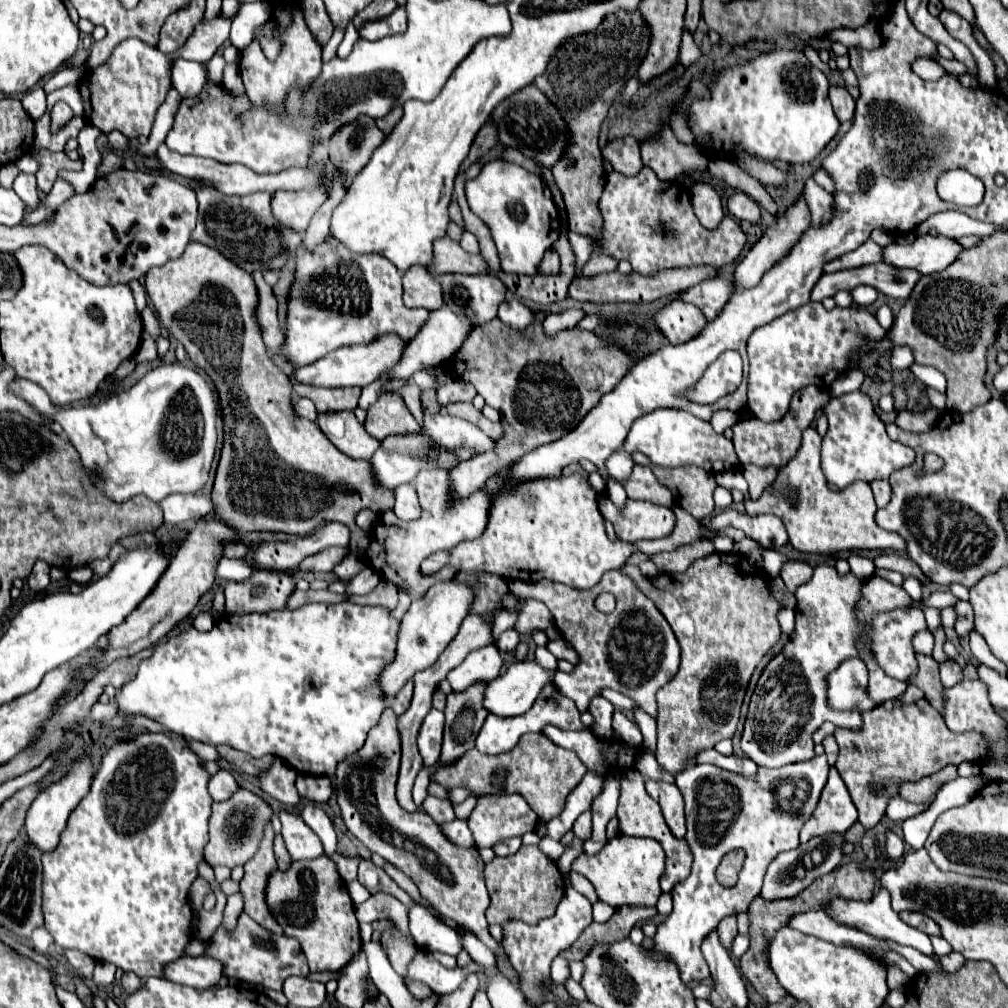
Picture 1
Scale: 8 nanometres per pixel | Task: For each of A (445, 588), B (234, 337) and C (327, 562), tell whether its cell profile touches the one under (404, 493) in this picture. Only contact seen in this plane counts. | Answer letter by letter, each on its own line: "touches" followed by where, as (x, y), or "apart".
A: apart
B: touches (392, 499)
C: apart

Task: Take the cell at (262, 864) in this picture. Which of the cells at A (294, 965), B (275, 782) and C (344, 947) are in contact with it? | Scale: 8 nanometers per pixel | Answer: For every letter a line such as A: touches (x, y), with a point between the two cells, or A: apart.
A: touches (261, 925)
B: apart
C: touches (268, 905)

